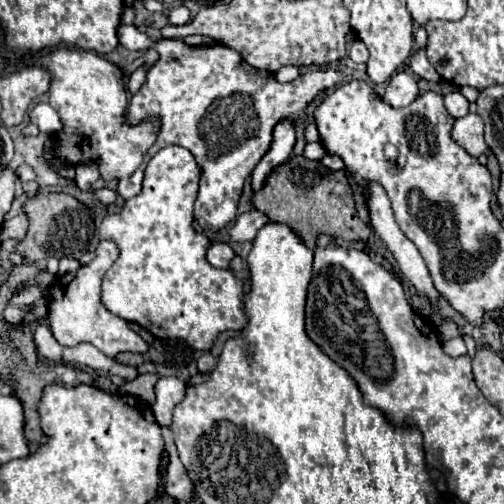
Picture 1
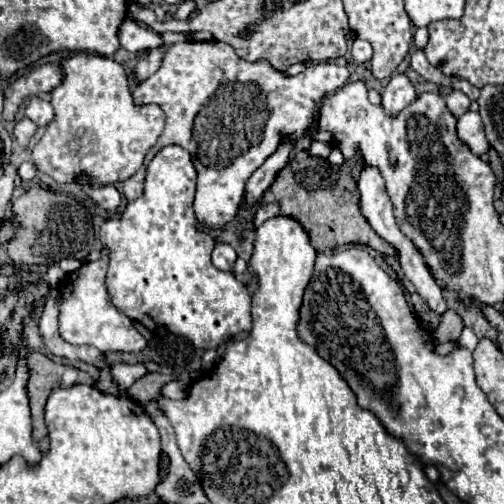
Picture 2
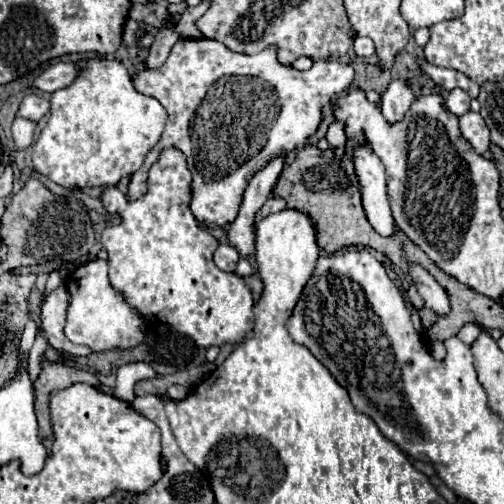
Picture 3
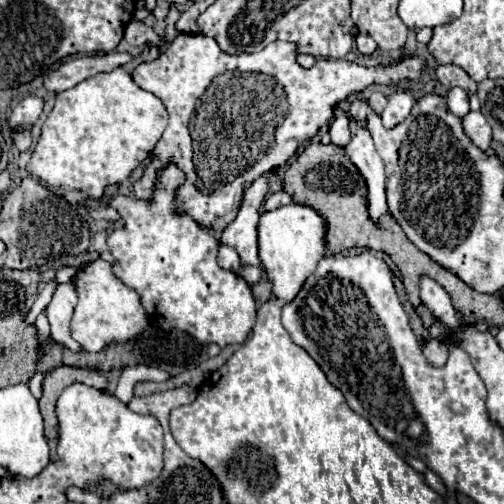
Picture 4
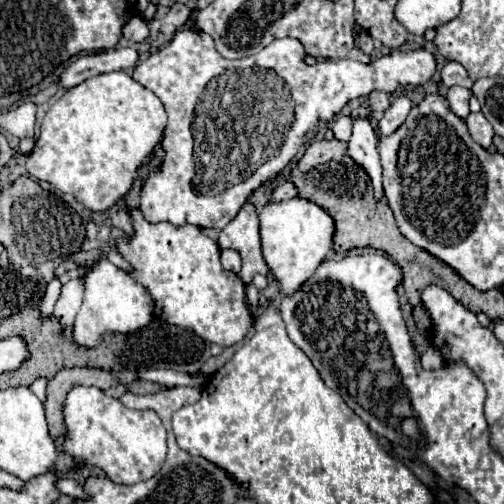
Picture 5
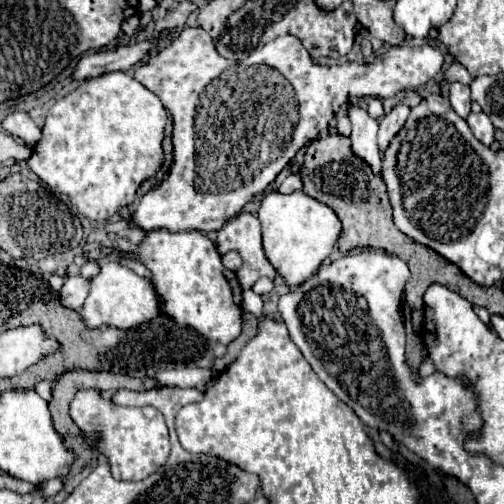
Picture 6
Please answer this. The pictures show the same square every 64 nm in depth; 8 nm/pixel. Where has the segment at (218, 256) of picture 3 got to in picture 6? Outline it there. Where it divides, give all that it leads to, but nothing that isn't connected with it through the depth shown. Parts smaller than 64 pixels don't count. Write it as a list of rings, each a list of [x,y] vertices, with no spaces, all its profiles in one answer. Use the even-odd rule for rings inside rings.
[[[228,252],[228,254],[224,254],[224,256],[222,256],[222,262],[224,262],[224,266],[226,266],[228,270],[232,270],[232,272],[240,270],[240,266],[242,266],[242,258],[240,258],[238,252]]]

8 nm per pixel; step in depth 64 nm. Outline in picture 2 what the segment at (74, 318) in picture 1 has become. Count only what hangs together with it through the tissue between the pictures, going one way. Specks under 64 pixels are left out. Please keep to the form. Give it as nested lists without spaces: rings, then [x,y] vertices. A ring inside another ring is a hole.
[[[102,248],[102,256],[96,262],[82,264],[76,272],[68,274],[58,290],[60,290],[60,316],[58,316],[58,332],[62,340],[70,344],[92,344],[100,352],[142,352],[146,348],[144,336],[134,328],[134,322],[118,312],[106,294],[104,278],[110,264],[108,248]]]

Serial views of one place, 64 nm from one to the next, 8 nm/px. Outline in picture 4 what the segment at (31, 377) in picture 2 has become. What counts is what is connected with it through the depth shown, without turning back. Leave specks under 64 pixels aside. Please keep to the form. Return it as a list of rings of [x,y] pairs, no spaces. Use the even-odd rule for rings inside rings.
[[[60,366],[60,368],[54,368],[52,372],[46,372],[44,384],[42,384],[42,398],[40,398],[38,404],[40,404],[40,412],[44,416],[44,436],[48,440],[56,438],[54,436],[54,424],[58,422],[56,414],[54,414],[56,398],[66,386],[70,386],[74,382],[84,382],[84,384],[100,388],[100,390],[106,388],[106,378],[100,372],[96,372],[96,370]]]

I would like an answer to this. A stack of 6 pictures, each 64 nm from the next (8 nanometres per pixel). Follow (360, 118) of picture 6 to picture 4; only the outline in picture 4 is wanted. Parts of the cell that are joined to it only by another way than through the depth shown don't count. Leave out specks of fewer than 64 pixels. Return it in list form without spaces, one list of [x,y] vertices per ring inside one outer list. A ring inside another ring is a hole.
[[[360,128],[356,136],[346,146],[346,154],[364,176],[368,186],[368,214],[374,224],[380,224],[380,218],[388,214],[386,192],[384,192],[384,162],[380,160],[372,136],[366,128]]]

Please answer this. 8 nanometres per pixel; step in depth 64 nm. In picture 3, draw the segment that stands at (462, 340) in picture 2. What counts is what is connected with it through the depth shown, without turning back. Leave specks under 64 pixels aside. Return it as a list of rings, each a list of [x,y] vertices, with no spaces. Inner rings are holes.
[[[475,324],[464,325],[458,333],[458,337],[466,344],[471,345],[480,334],[481,330],[479,326]]]

